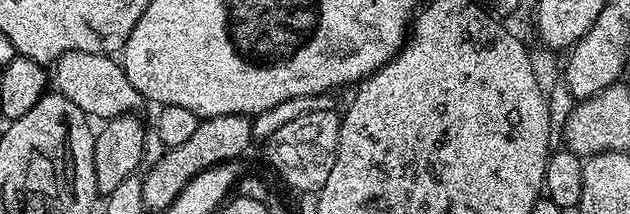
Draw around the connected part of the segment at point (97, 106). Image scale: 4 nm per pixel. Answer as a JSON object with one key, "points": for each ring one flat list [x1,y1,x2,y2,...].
{"points":[[65,51,57,58,51,71,51,79,56,90,67,101,79,105,86,117,92,117,97,121,114,119,120,115,140,112,143,106,141,94,131,85,124,66,116,63,116,58,99,53,87,53,86,51]]}

